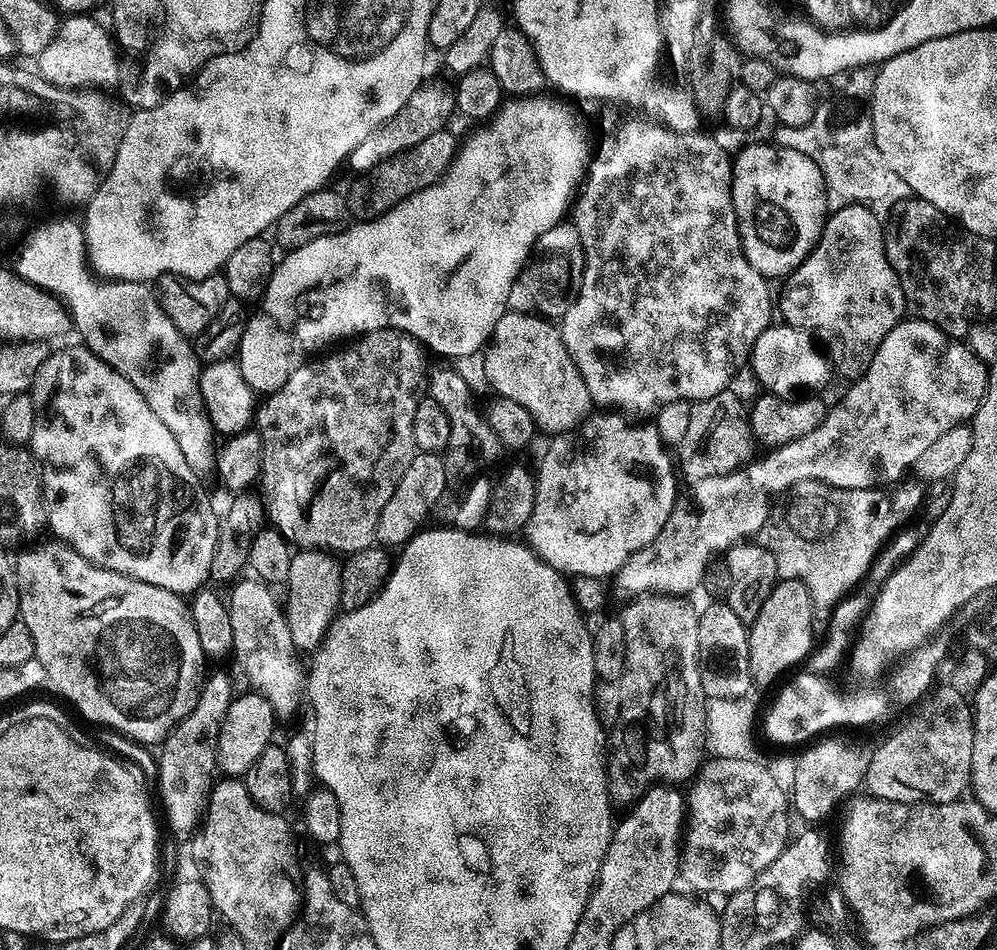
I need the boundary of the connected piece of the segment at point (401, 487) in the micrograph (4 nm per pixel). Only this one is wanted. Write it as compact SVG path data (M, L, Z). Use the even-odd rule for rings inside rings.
M417 451L414 462L410 462L406 474L402 474L402 482L398 482L398 490L394 490L390 502L386 502L382 518L378 518L377 541L389 549L393 548L392 550L407 544L429 523L427 520L430 520L438 498L449 491L448 476L450 477L450 469L441 453Z

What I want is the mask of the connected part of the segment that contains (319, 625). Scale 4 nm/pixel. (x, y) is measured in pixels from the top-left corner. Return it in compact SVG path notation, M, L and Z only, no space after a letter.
M313 549L297 551L291 560L290 574L286 581L287 588L284 609L287 626L290 627L291 641L299 653L315 653L322 647L329 628L341 611L340 564L329 553Z

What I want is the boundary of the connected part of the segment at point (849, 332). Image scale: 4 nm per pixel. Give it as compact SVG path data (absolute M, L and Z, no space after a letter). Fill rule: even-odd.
M848 204L844 208L835 209L825 219L824 229L820 235L820 241L812 248L812 253L807 256L798 267L788 273L783 281L784 293L778 296L778 312L782 315L783 323L802 329L808 332L822 345L823 351L826 353L835 375L841 376L844 382L855 382L856 379L864 375L864 371L870 366L870 362L874 358L874 354L878 350L878 346L882 346L882 338L886 338L886 334L890 334L890 330L894 330L894 326L905 319L906 309L904 306L904 295L902 294L902 286L898 282L898 274L894 274L894 266L890 266L890 262L886 258L886 246L884 245L884 229L881 217L875 216L869 208L862 204Z

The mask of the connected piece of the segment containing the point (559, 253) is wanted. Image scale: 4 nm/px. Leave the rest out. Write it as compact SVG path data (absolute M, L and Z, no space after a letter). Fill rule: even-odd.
M571 223L555 224L546 234L536 240L534 255L524 266L522 283L534 298L534 309L545 318L559 318L570 310L580 289L584 273L584 252L580 249L580 239Z

